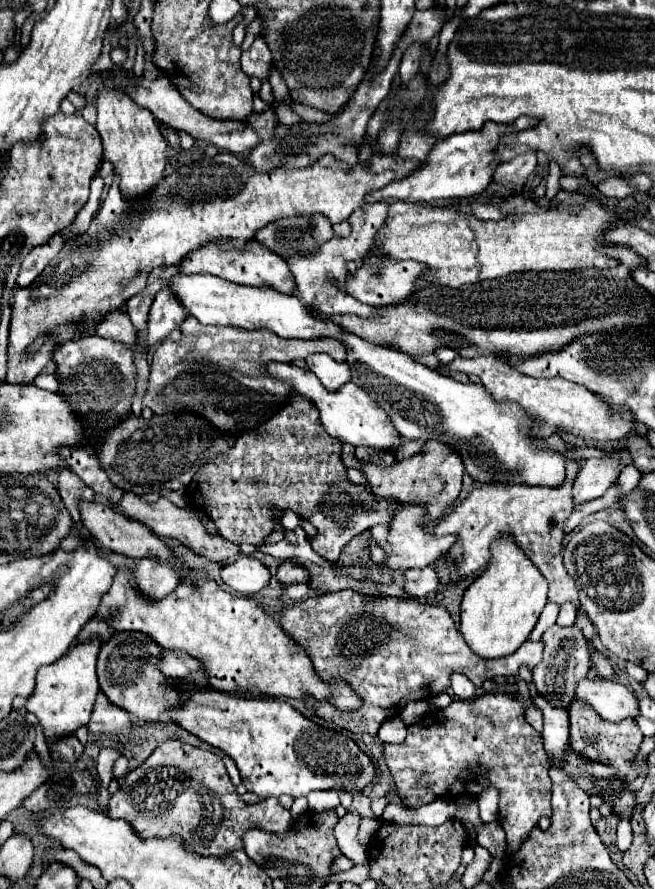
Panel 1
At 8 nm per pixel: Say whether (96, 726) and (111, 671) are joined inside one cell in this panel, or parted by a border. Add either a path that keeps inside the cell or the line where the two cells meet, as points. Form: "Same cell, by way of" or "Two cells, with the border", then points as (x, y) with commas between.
Two cells, with the border (101, 690), (102, 693), (106, 694), (110, 703), (131, 713), (133, 718)

